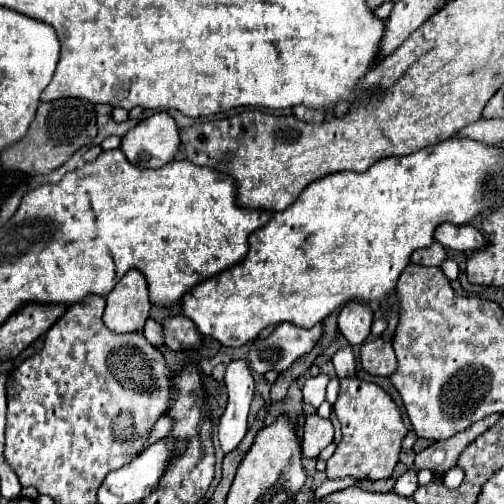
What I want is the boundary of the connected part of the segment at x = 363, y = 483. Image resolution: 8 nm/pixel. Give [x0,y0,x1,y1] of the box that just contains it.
[358,478,394,492]

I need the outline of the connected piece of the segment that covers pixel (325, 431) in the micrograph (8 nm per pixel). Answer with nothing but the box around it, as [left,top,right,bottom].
[302,414,334,458]

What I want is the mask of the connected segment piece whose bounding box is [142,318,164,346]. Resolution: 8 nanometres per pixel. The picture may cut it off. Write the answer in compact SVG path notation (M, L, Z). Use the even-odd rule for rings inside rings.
M148 318L148 322L146 322L142 334L144 334L144 336L146 336L154 346L158 346L158 344L164 342L164 338L162 338L162 334L160 334L160 324L154 322L152 318Z

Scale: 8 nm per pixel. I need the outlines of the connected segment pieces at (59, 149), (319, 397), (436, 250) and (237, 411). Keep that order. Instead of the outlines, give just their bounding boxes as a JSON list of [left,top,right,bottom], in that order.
[[2,98,96,174],[302,374,330,408],[410,242,446,266],[218,359,254,454]]

